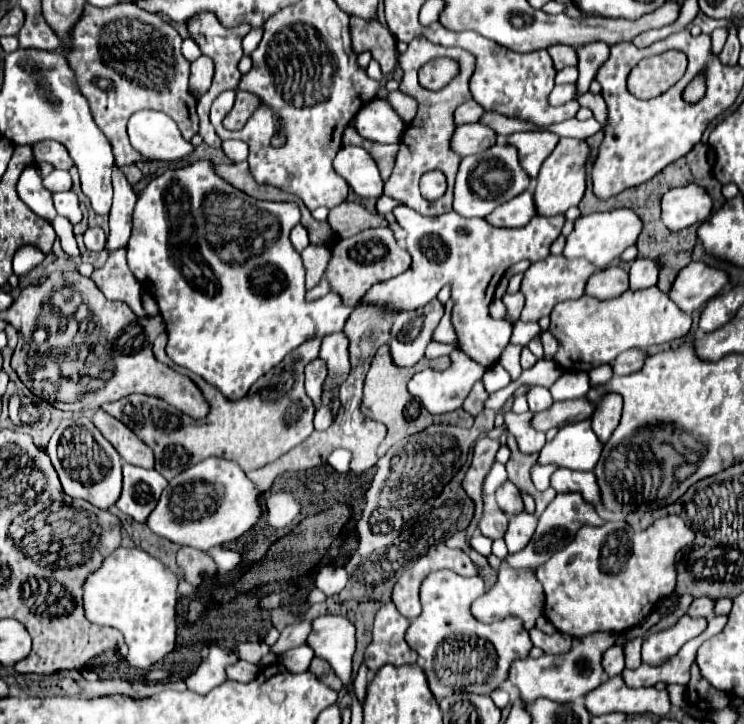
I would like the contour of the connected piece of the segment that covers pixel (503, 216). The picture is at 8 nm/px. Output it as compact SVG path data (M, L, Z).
M526 190L524 194L518 194L518 198L512 198L510 202L498 206L486 220L492 226L520 228L520 226L526 226L534 216L536 216L534 192Z

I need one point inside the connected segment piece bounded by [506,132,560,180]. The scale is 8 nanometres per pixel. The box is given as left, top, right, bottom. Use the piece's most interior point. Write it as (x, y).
(533, 148)

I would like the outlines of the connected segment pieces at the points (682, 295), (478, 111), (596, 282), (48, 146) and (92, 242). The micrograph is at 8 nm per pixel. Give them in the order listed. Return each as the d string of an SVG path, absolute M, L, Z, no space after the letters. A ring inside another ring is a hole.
M690 262L682 274L678 274L670 298L684 310L694 312L702 308L710 298L728 286L728 274L720 268L708 266L704 262Z
M470 100L470 102L464 102L462 106L458 106L456 110L456 124L466 124L466 122L478 122L484 114L484 108L476 102L476 100Z
M610 266L604 272L594 274L586 286L586 294L598 298L598 300L608 300L608 298L618 298L630 288L628 282L628 272L620 266Z
M38 142L32 146L36 162L54 162L56 168L72 168L68 150L58 142Z
M90 228L84 232L84 244L88 250L92 252L100 252L104 250L104 244L106 244L106 234L102 228Z

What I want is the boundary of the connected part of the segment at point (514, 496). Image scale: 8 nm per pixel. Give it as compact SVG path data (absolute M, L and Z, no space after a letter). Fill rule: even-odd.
M506 482L502 488L496 490L496 502L498 502L500 510L506 516L516 516L516 514L520 514L524 510L524 502L522 502L520 490L512 482Z

